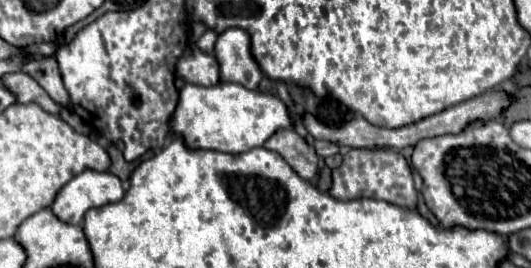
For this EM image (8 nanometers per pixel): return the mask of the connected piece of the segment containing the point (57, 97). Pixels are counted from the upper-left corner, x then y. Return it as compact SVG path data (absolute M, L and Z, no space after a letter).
M55 59L29 61L23 67L23 71L33 75L33 79L37 79L37 83L49 93L49 97L55 103L59 103L63 107L69 107L69 93L63 87L63 79L61 79L61 73L59 73L59 67L57 67Z

